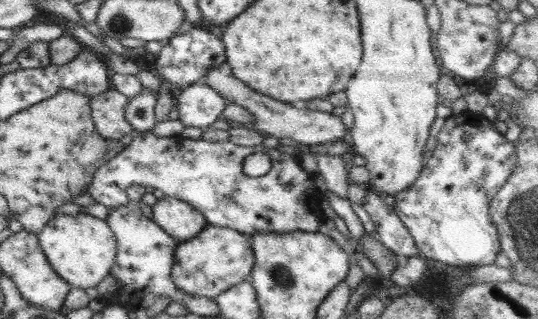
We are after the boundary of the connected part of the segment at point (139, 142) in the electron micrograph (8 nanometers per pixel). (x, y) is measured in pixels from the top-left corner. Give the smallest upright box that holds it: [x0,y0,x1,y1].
[86,131,325,235]

